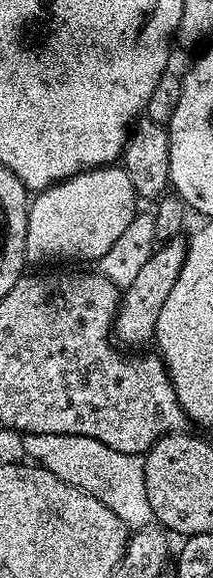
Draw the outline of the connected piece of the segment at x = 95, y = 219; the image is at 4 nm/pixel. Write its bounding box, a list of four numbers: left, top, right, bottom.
[25,165,138,263]

